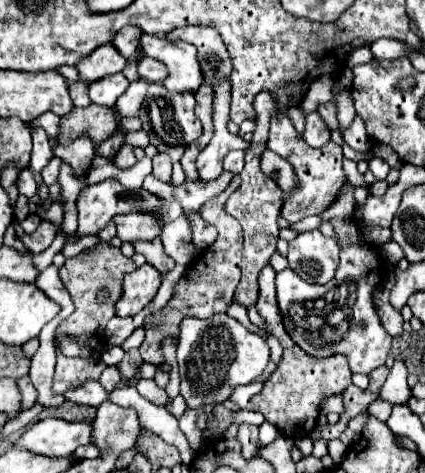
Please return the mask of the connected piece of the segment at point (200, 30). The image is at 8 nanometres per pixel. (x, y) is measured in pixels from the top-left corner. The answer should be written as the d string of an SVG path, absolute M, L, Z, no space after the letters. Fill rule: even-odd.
M184 26L184 28L176 28L170 34L166 34L168 40L176 42L190 42L198 48L198 58L200 62L204 62L204 74L206 74L206 82L214 84L216 80L220 80L220 76L230 76L232 70L232 62L228 58L226 46L220 38L220 34L210 28L210 26Z

